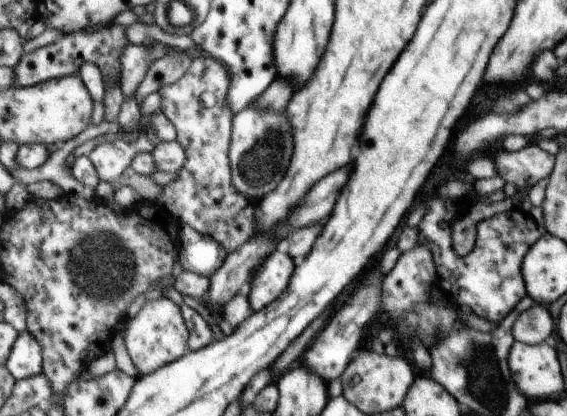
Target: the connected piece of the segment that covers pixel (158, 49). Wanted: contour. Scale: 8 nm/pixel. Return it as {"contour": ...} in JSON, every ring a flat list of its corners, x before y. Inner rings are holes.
{"contour":[[154,41,150,47,146,45,126,45,120,55,120,89,123,97,135,95,141,76,148,72,148,67,156,59,168,53,168,46]]}

